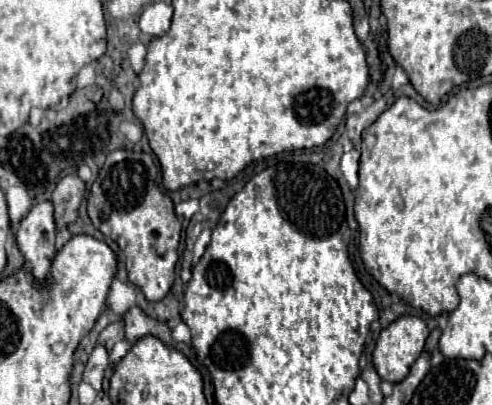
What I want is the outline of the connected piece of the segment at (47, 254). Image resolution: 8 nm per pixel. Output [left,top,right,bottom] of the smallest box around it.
[16,202,56,282]

